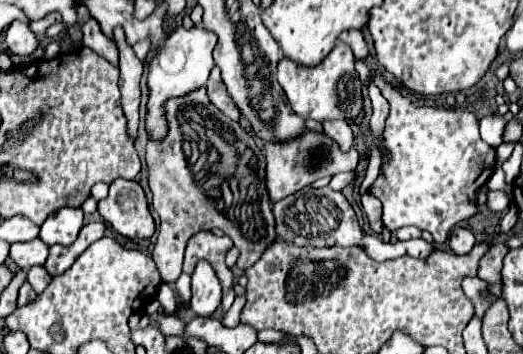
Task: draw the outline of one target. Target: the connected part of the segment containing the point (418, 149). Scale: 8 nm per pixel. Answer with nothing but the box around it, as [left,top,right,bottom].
[356,60,496,244]

